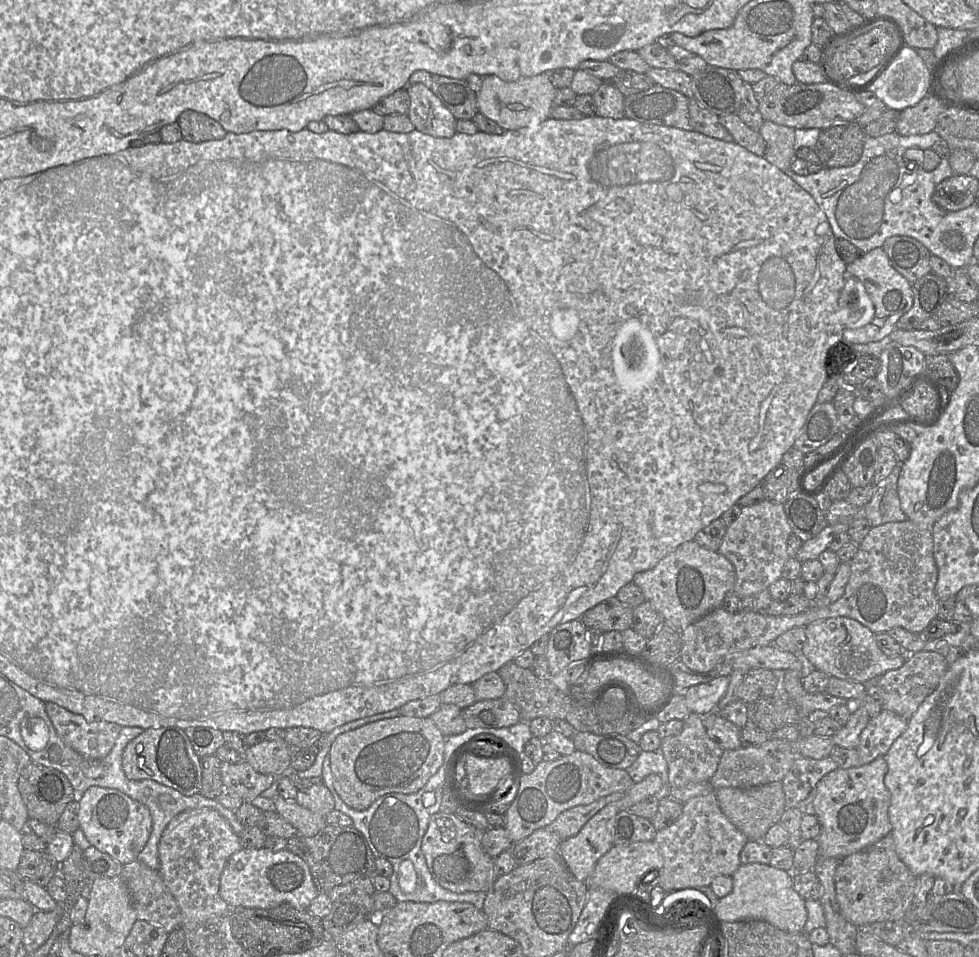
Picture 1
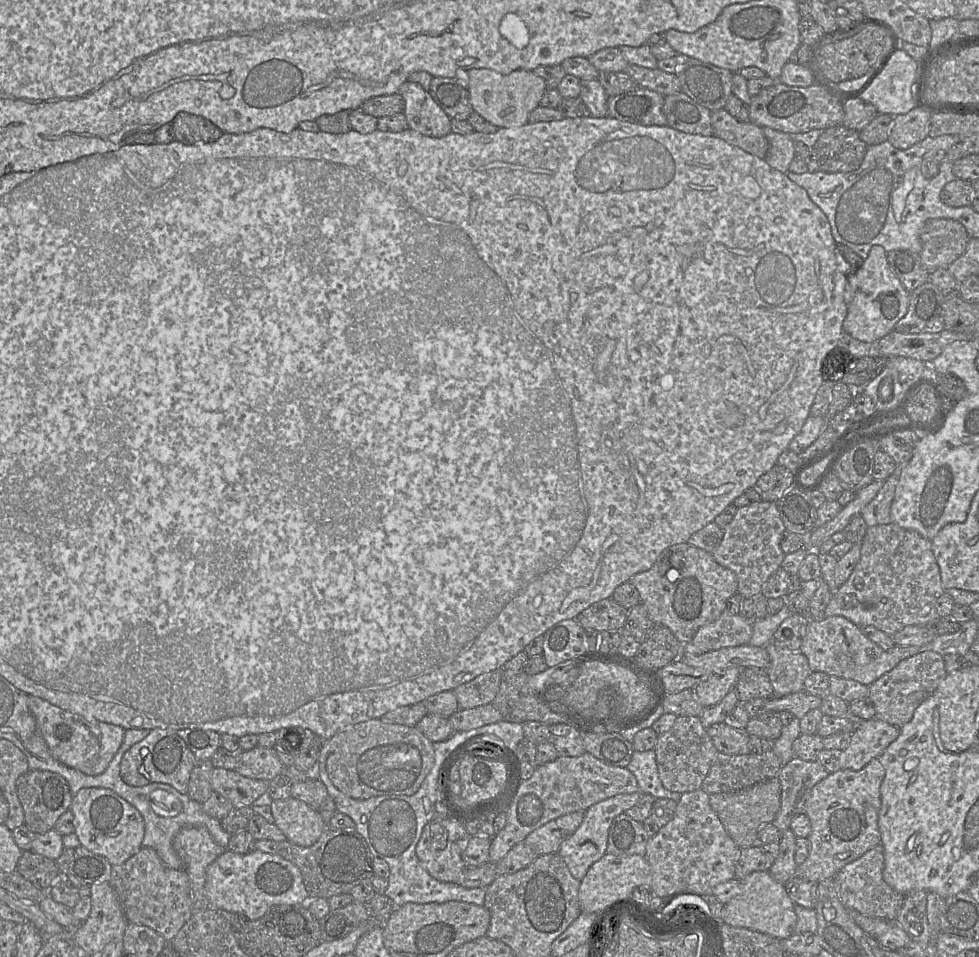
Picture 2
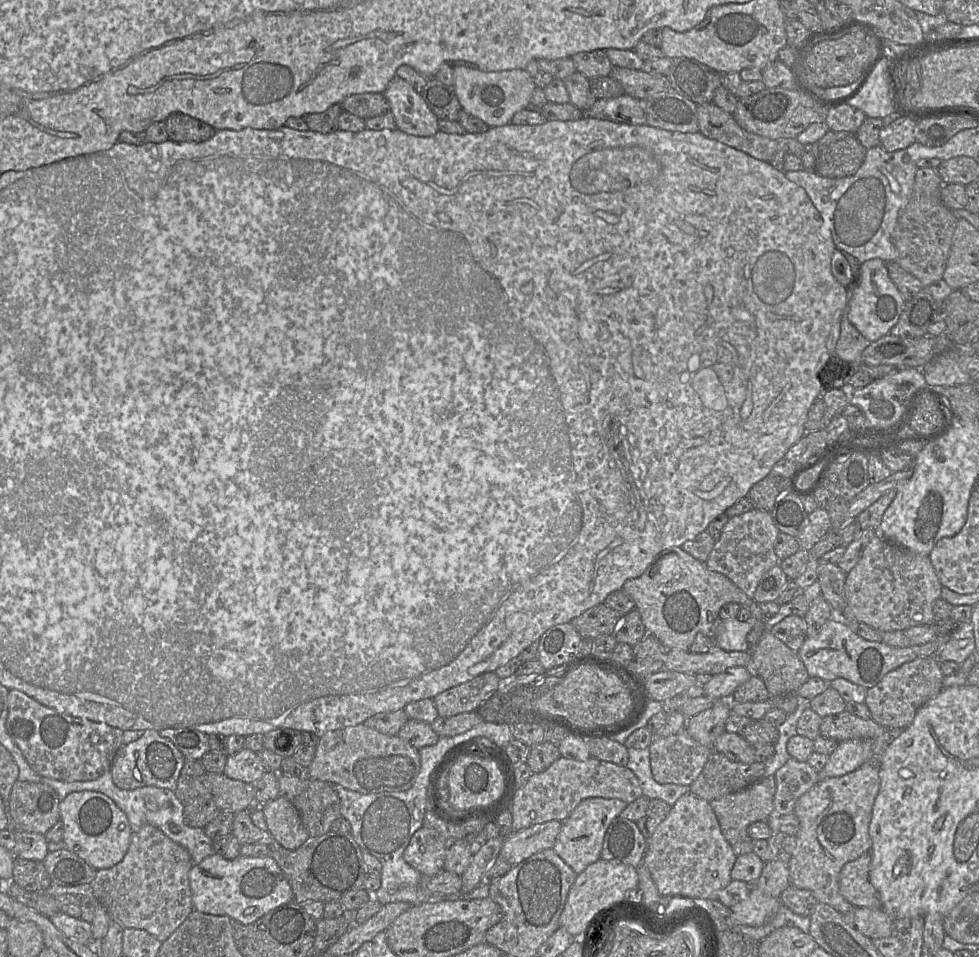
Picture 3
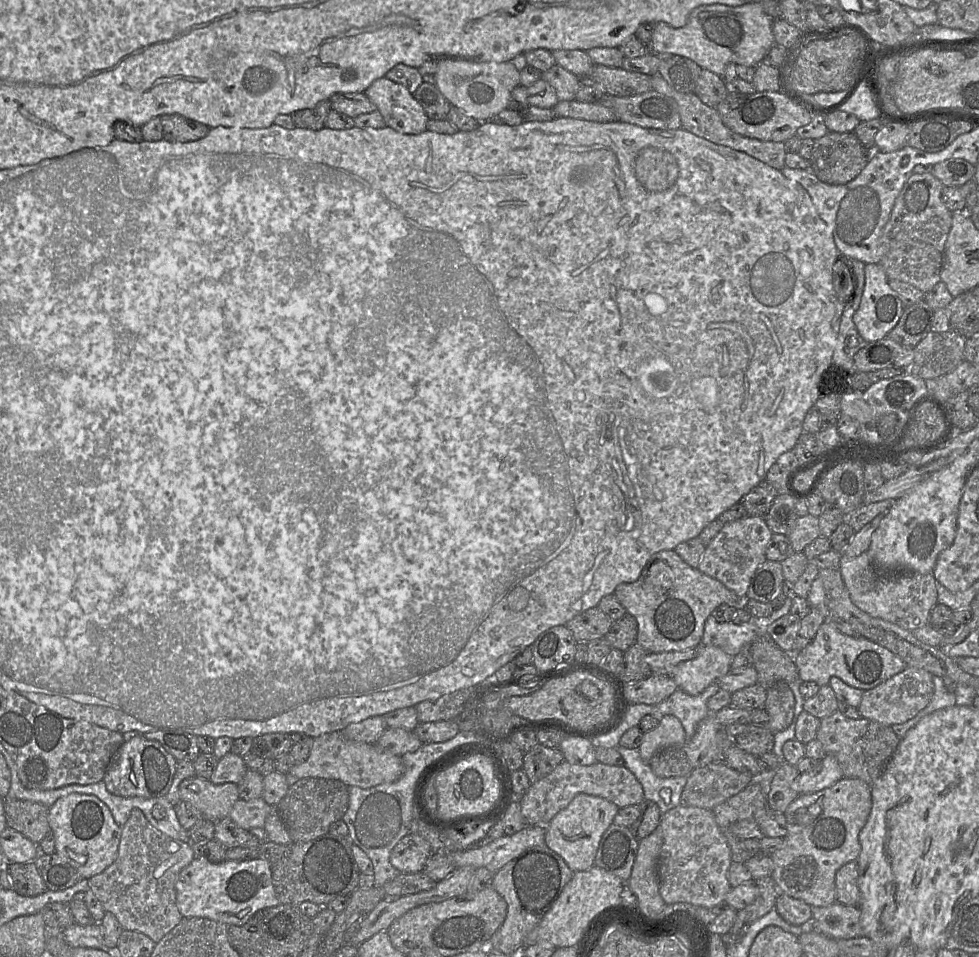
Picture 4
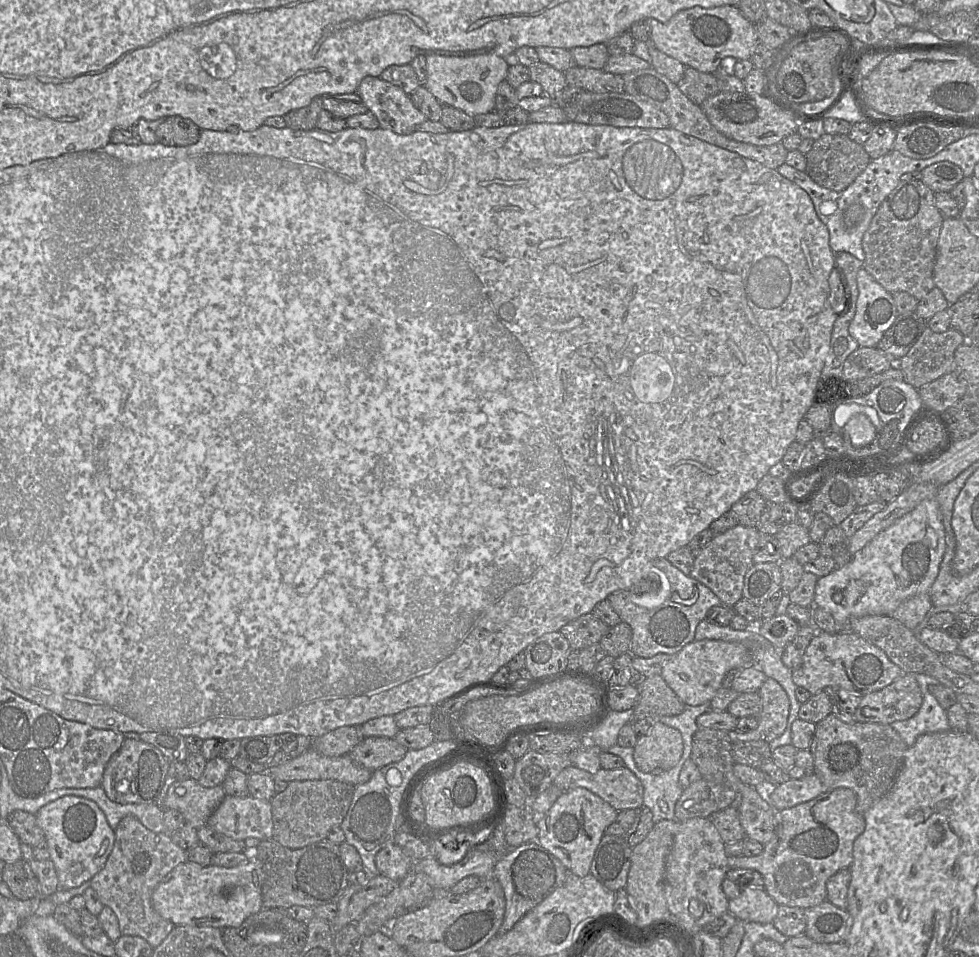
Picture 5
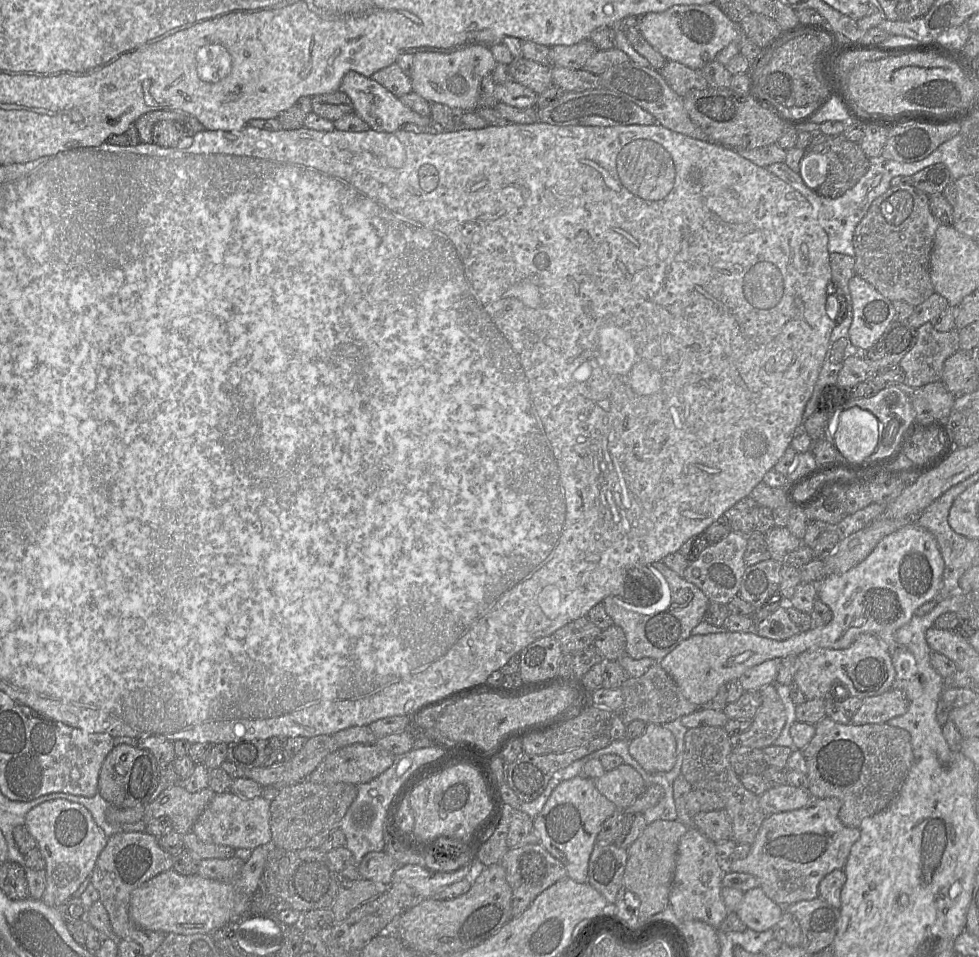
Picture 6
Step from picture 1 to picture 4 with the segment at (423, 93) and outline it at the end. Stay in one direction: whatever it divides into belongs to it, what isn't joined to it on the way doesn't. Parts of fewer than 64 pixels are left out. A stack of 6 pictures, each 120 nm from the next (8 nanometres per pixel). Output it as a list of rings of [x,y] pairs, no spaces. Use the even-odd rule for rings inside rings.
[[[382,77],[372,82],[364,93],[382,114],[386,127],[403,134],[421,134],[427,131],[429,117],[402,84]]]

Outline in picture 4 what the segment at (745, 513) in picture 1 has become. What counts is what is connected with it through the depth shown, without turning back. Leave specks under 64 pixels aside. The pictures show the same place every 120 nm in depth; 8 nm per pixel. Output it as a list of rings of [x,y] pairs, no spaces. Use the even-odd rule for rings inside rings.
[[[745,516],[727,522],[706,546],[697,569],[721,582],[726,588],[736,593],[738,597],[746,598],[756,570],[767,561],[766,548],[772,534],[763,517]]]

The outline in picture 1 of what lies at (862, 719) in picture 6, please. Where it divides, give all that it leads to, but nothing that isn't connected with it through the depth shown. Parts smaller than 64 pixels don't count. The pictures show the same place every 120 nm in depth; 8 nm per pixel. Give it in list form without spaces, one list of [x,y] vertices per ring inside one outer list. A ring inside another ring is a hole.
[[[918,651],[898,669],[889,670],[875,680],[875,693],[879,695],[883,710],[889,710],[909,720],[918,707],[939,685],[948,669],[946,658],[933,651]]]

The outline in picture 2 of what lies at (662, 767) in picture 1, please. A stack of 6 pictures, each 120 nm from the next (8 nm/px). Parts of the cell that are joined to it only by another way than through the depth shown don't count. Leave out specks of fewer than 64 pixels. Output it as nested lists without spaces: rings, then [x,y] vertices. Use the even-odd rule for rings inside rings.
[[[654,749],[634,750],[627,769],[637,780],[639,791],[652,795],[655,799],[668,798],[678,802],[681,794],[666,789],[660,778]]]

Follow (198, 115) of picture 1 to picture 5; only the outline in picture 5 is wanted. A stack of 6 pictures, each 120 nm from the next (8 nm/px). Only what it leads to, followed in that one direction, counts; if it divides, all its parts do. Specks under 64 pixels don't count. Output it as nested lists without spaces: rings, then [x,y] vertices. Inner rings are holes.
[[[182,116],[161,119],[156,129],[156,141],[169,146],[190,146],[201,136],[197,124]]]

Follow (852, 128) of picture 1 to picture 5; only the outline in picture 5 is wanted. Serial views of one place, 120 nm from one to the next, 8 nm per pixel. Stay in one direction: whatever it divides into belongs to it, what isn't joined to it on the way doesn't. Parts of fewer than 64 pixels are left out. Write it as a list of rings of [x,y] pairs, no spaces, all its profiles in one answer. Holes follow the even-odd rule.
[[[827,133],[814,140],[805,158],[805,172],[810,178],[818,185],[835,192],[843,191],[851,185],[871,160],[863,145],[855,142],[848,135]]]

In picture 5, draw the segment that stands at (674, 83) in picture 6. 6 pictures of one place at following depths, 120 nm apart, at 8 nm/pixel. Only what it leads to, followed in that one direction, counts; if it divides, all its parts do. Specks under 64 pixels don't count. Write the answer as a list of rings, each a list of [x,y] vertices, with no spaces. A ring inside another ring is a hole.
[[[686,67],[683,78],[676,84],[693,103],[700,105],[706,98],[719,92],[717,78],[712,73],[703,73]]]

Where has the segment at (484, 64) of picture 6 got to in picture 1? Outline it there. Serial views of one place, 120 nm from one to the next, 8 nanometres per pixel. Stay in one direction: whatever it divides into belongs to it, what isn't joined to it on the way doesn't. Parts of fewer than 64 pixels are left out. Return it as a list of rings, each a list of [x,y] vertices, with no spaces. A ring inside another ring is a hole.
[[[546,74],[523,77],[514,81],[502,80],[495,75],[483,76],[477,92],[478,112],[492,119],[505,131],[538,126],[550,118],[556,87]]]

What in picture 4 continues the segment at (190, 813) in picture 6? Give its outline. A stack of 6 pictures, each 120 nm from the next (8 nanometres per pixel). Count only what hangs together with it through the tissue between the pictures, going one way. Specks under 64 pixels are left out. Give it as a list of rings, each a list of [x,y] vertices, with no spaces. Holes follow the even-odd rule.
[[[197,776],[183,780],[179,785],[181,801],[189,802],[196,807],[203,818],[218,822],[229,816],[239,799],[237,784],[213,784]]]

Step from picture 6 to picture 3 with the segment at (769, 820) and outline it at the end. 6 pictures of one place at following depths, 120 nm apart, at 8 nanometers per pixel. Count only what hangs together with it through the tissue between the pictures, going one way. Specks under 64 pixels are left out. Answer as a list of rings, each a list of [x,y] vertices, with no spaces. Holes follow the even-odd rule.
[[[868,761],[848,774],[820,779],[795,804],[794,814],[799,820],[800,828],[795,836],[797,839],[796,849],[788,857],[789,884],[810,891],[819,903],[828,904],[844,915],[852,916],[855,907],[845,900],[839,892],[839,874],[846,863],[856,860],[872,848],[869,825],[879,787],[878,763]]]

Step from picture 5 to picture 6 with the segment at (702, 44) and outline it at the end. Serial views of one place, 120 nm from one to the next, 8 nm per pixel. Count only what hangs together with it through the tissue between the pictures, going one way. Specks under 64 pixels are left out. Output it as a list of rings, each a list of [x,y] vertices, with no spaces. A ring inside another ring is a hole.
[[[715,3],[675,5],[663,12],[648,12],[644,14],[638,31],[666,60],[695,70],[701,70],[716,58],[719,51],[732,41],[740,42],[744,36],[740,23],[728,18]]]

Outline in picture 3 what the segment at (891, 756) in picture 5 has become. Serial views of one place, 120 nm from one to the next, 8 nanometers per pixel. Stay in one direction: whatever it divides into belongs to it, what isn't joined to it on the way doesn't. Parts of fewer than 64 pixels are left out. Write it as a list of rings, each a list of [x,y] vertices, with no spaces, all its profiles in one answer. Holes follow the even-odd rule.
[[[846,710],[822,718],[820,735],[825,738],[843,742],[852,739],[874,739],[875,758],[878,763],[887,745],[892,740],[891,731],[876,723],[872,718],[863,719]]]

